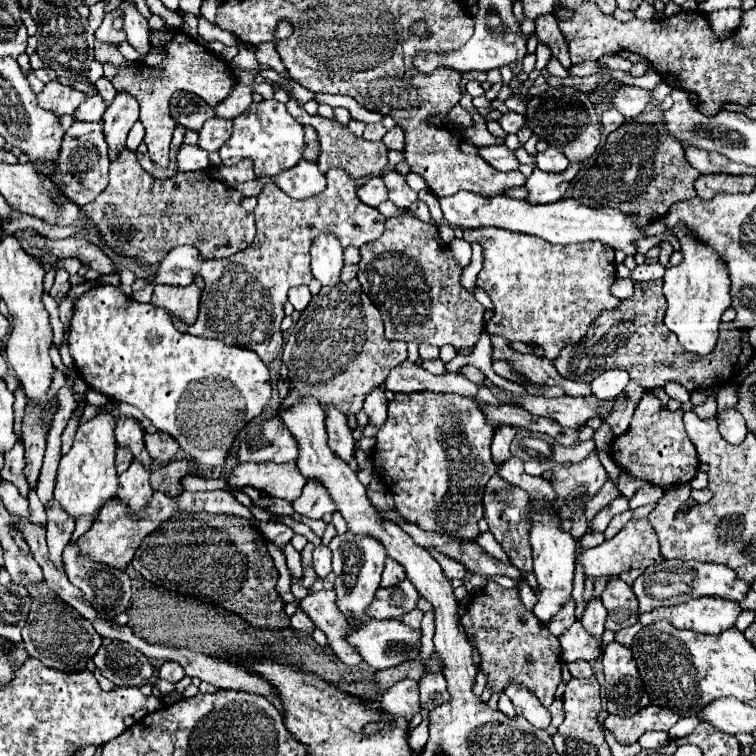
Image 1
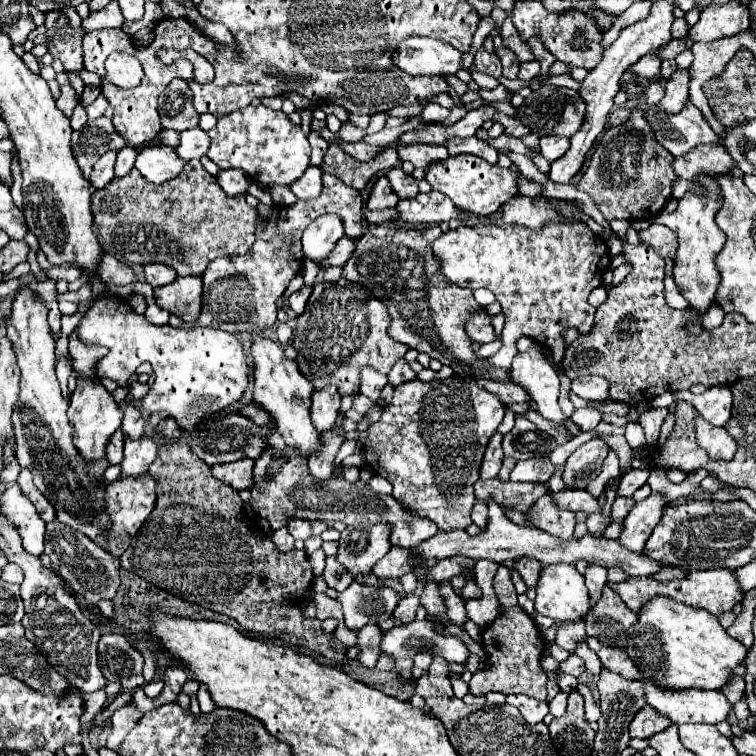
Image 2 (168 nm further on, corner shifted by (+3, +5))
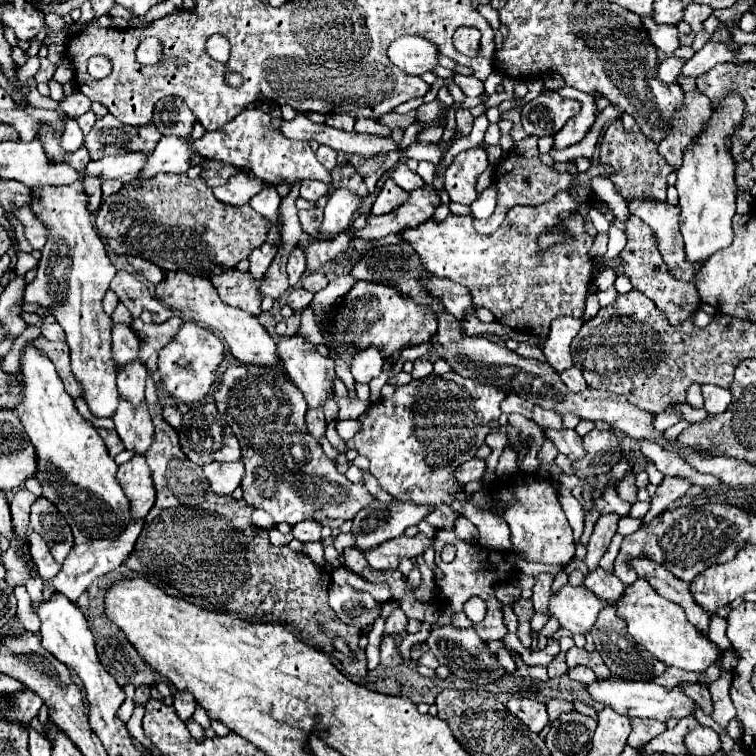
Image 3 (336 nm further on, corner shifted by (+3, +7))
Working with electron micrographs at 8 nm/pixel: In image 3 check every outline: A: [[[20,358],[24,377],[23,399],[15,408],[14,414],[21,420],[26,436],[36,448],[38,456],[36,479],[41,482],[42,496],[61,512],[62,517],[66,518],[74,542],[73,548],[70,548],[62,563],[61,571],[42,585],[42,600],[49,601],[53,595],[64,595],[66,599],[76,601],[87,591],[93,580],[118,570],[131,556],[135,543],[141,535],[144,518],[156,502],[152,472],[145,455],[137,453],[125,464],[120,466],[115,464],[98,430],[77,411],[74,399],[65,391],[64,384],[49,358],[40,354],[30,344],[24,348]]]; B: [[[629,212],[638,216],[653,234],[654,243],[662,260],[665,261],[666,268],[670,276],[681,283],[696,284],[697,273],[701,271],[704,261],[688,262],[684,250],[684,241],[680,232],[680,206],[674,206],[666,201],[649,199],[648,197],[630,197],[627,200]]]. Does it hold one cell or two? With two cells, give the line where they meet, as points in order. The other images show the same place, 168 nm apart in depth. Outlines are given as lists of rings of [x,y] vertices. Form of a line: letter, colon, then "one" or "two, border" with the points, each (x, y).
A: two, border (119, 466), (115, 476), (128, 499), (130, 512), (134, 516), (143, 519)
B: one

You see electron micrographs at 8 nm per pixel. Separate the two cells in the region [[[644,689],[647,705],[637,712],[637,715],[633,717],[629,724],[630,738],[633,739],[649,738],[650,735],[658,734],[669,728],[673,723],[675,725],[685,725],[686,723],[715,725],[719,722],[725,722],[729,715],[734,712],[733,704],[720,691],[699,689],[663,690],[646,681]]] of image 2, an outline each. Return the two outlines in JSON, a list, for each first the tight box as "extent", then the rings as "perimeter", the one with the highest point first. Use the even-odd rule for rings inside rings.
[{"extent":[644,683,734,725],"perimeter":[[[653,683],[644,685],[647,704],[668,716],[675,725],[725,722],[734,711],[733,704],[720,691],[663,690]]]},{"extent":[629,704,672,739],"perimeter":[[[647,704],[637,712],[629,724],[630,738],[646,739],[650,735],[658,734],[669,728],[672,724],[671,718],[660,714],[653,706]]]}]

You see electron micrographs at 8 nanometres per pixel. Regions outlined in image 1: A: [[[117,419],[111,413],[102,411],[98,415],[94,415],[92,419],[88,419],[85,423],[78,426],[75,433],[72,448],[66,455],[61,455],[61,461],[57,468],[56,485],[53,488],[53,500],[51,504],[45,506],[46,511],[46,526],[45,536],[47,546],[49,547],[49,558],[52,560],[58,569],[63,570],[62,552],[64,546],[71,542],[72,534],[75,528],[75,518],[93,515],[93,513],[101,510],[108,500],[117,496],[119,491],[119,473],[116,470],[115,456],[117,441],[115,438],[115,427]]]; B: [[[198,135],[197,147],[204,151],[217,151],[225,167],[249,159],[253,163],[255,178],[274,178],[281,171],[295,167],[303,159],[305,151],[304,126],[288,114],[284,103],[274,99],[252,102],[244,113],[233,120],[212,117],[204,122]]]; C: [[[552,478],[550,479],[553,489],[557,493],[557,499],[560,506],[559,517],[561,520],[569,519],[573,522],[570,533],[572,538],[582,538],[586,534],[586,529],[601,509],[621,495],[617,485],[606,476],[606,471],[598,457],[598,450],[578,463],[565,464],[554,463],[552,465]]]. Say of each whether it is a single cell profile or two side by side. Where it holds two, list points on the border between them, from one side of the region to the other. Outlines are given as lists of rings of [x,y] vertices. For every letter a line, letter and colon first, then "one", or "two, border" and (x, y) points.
A: two, border (53, 500), (67, 514), (74, 518)
B: two, border (233, 120), (231, 133), (219, 147), (218, 151)
C: two, border (607, 478), (584, 504), (584, 517), (588, 524)

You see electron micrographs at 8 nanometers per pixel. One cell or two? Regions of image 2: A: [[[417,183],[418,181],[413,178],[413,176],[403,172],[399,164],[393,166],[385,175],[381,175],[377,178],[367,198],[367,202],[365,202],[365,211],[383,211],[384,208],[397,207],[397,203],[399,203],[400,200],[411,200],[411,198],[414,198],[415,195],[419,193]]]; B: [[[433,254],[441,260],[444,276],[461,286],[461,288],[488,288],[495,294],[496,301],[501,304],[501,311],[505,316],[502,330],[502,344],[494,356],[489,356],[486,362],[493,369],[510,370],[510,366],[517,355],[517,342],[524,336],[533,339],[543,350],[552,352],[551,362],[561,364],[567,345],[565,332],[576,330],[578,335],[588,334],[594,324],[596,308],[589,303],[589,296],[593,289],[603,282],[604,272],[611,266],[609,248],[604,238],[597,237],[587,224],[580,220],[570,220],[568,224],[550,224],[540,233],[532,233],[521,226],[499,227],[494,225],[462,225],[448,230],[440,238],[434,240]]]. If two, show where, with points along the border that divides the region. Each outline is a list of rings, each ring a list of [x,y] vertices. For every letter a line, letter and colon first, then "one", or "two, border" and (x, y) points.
A: two, border (384, 175), (392, 188), (399, 200)
B: one

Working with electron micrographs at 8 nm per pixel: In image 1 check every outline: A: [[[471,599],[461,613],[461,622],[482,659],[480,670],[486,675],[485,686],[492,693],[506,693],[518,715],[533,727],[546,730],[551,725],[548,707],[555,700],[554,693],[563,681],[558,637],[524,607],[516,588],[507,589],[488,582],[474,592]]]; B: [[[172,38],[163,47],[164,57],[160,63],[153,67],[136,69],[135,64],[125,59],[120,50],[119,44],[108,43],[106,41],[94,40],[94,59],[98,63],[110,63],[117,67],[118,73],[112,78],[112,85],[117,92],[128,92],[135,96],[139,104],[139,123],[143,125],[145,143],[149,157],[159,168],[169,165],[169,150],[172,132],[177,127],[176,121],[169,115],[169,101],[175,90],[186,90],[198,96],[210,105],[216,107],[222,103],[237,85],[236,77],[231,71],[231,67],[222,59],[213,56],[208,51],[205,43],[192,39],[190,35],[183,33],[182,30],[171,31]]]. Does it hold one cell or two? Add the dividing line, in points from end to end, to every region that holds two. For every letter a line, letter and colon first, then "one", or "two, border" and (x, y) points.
A: two, border (502, 691), (513, 683), (522, 684), (547, 708)
B: one

